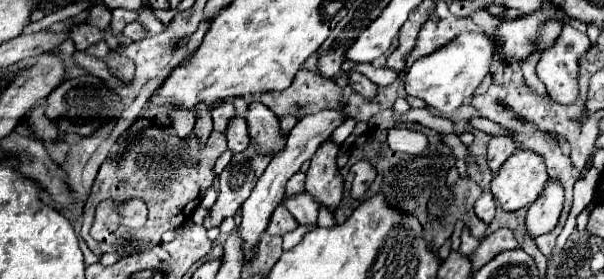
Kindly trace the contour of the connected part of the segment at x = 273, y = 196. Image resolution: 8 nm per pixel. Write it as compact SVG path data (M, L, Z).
M319 111L319 113L313 113L313 115L305 115L289 133L289 141L285 143L283 151L279 151L279 155L275 155L271 159L271 163L267 165L265 173L261 175L259 183L255 185L251 197L243 203L241 207L241 213L243 213L243 221L241 221L241 237L245 241L245 259L249 259L253 255L253 247L257 245L259 241L259 233L265 231L267 223L269 223L269 217L273 213L273 209L281 203L283 195L285 195L285 185L287 185L287 179L291 175L295 175L301 165L305 161L309 161L313 157L313 153L317 151L317 147L343 123L345 115L343 111Z

